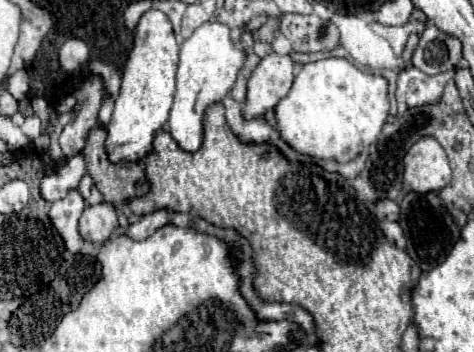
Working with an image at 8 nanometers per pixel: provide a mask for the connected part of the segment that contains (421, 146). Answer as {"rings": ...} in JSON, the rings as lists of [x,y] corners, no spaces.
{"rings":[[[424,137],[412,145],[404,157],[404,183],[414,193],[444,189],[452,179],[448,157],[434,137]]]}

